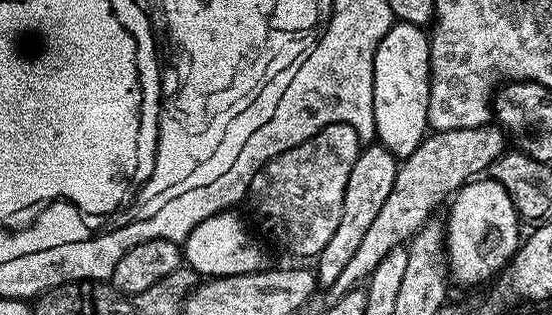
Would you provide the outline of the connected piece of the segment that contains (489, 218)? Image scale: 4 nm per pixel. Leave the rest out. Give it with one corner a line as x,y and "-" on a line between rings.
478,176
452,195
448,210
449,218
444,219
445,252
452,281
462,282
465,286
473,286
476,282
488,283
512,263
523,241
523,222
517,216
511,196
507,196
507,188
491,176

